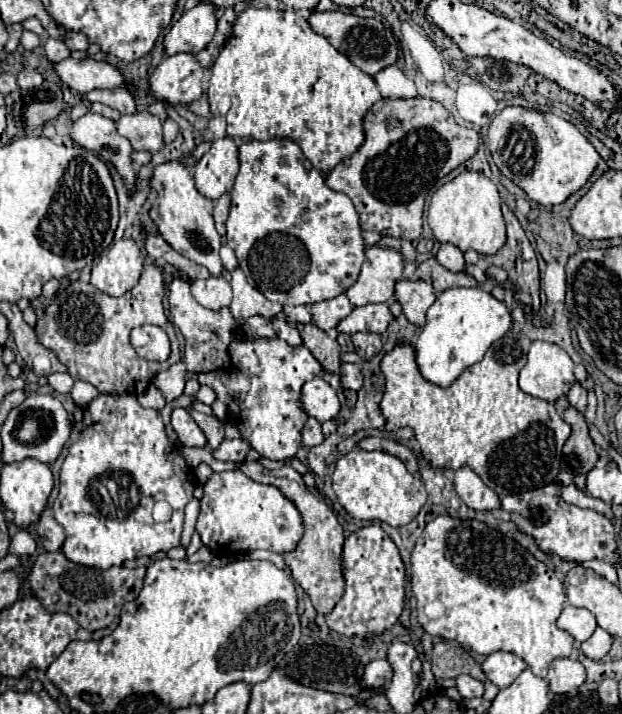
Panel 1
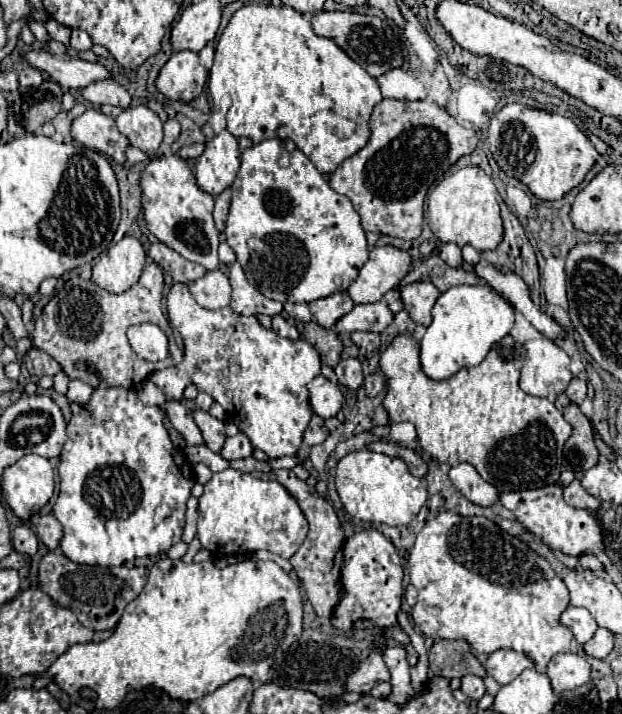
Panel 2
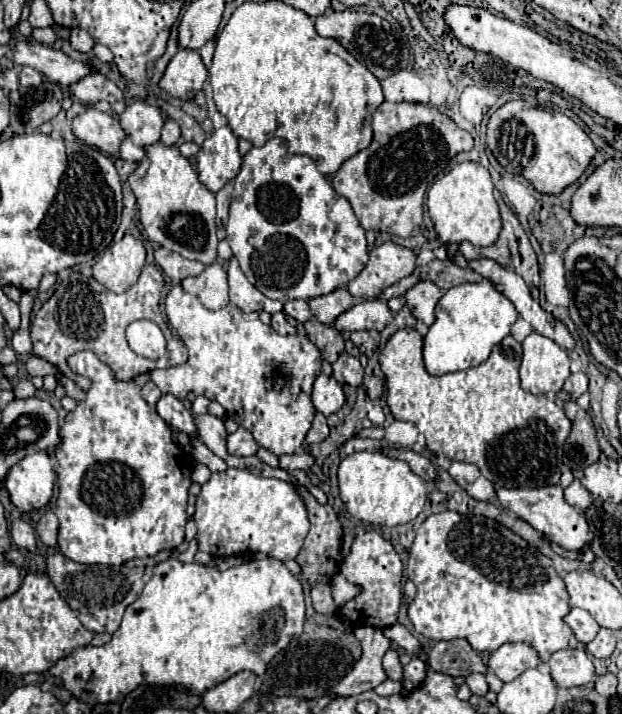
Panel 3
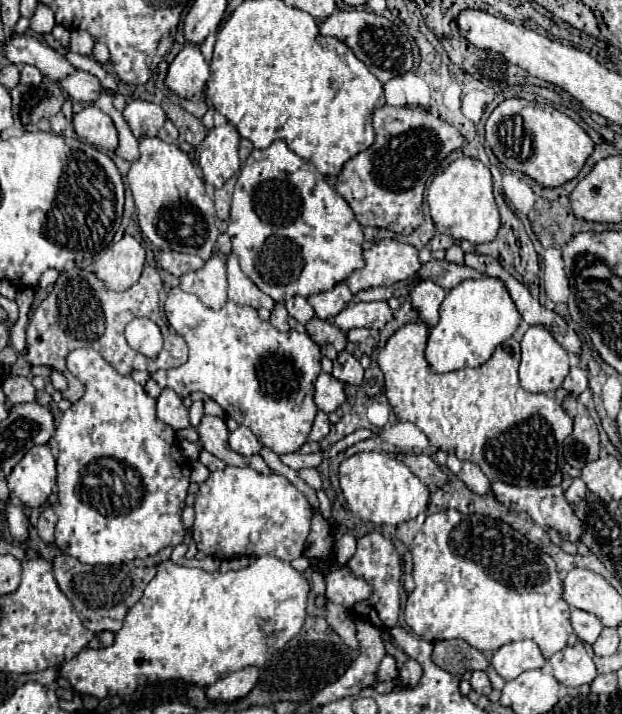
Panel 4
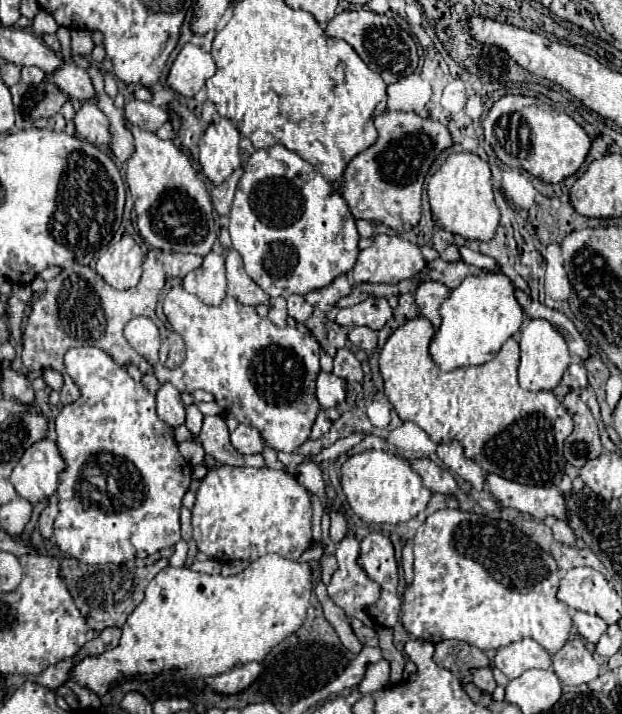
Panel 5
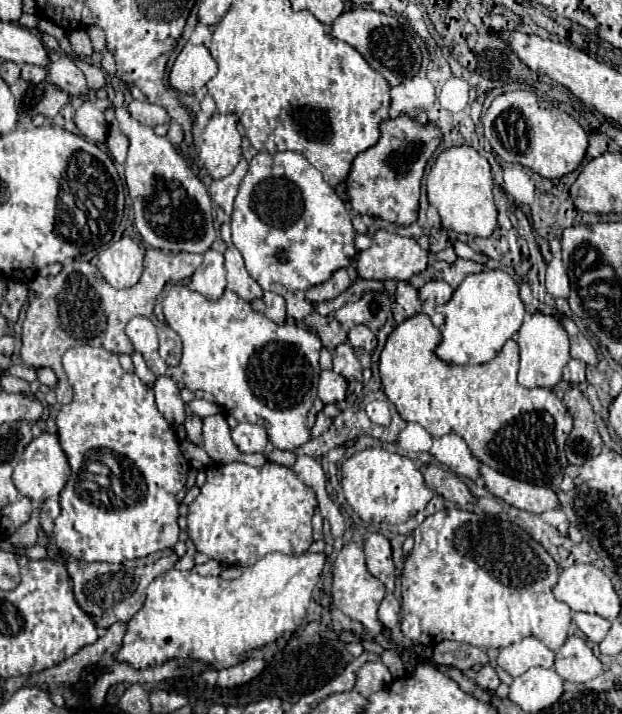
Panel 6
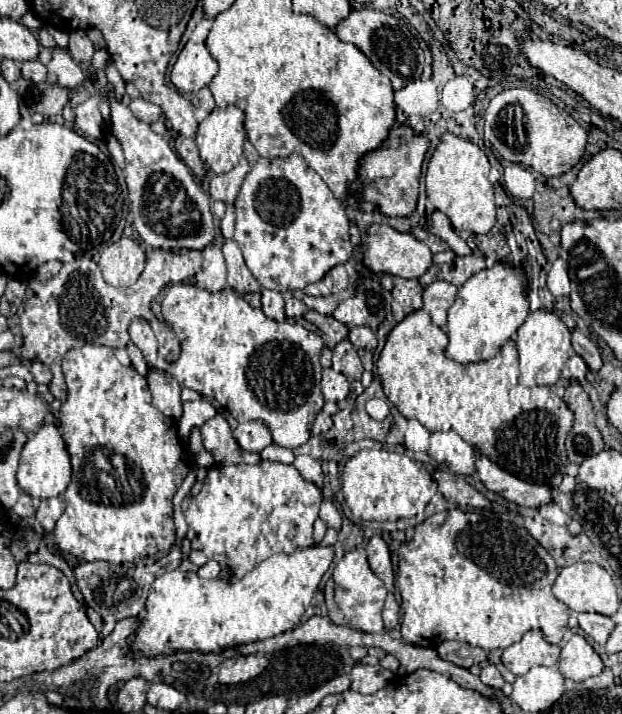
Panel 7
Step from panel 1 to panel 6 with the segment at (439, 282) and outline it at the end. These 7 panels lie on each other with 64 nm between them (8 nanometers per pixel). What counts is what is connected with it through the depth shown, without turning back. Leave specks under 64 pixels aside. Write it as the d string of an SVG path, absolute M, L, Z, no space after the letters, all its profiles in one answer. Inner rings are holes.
M456 258L456 262L452 262L452 264L438 262L436 264L436 270L438 270L438 278L446 280L452 288L458 288L460 282L468 274L482 272L484 270L484 264L478 264L478 262L472 262L472 260L464 260L464 258Z

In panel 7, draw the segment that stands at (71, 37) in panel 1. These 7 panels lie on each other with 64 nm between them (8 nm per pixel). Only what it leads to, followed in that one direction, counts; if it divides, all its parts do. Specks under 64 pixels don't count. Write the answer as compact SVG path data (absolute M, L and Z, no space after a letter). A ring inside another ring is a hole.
M72 30L69 33L68 50L70 50L74 60L88 64L92 60L92 54L94 54L94 44L88 38L86 31Z

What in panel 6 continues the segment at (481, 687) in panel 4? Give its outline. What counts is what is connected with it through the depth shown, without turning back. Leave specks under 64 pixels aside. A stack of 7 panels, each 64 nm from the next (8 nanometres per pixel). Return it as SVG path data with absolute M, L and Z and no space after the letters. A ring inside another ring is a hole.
M486 664L486 666L482 666L482 668L478 670L476 682L478 682L482 688L486 688L486 690L496 690L496 688L500 686L500 678L498 678L496 670L494 670L490 664Z

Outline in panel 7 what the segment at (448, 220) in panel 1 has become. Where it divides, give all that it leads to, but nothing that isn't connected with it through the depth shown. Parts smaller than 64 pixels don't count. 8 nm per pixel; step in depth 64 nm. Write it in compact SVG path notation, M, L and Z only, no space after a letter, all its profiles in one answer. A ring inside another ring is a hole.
M446 132L440 138L436 152L426 164L426 176L424 176L426 196L440 214L448 216L456 232L464 230L470 234L486 234L496 224L494 192L488 174L490 174L490 162L476 144L450 132Z

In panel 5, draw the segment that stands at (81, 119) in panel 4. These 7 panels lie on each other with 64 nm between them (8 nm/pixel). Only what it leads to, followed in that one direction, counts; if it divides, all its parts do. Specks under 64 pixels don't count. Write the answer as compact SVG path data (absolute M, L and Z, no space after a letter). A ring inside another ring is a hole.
M84 102L82 108L74 116L76 132L80 138L88 140L90 144L102 146L110 142L110 130L108 130L108 118L94 102Z

